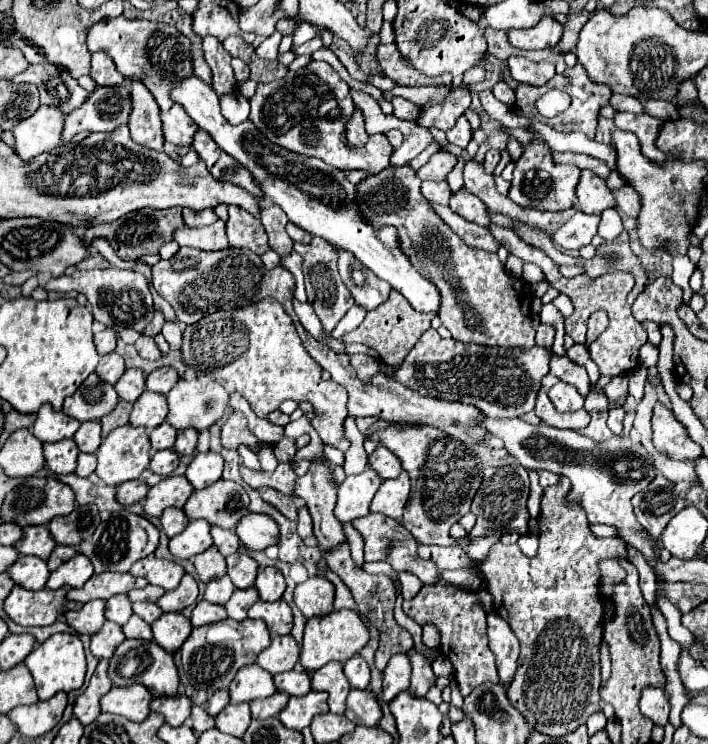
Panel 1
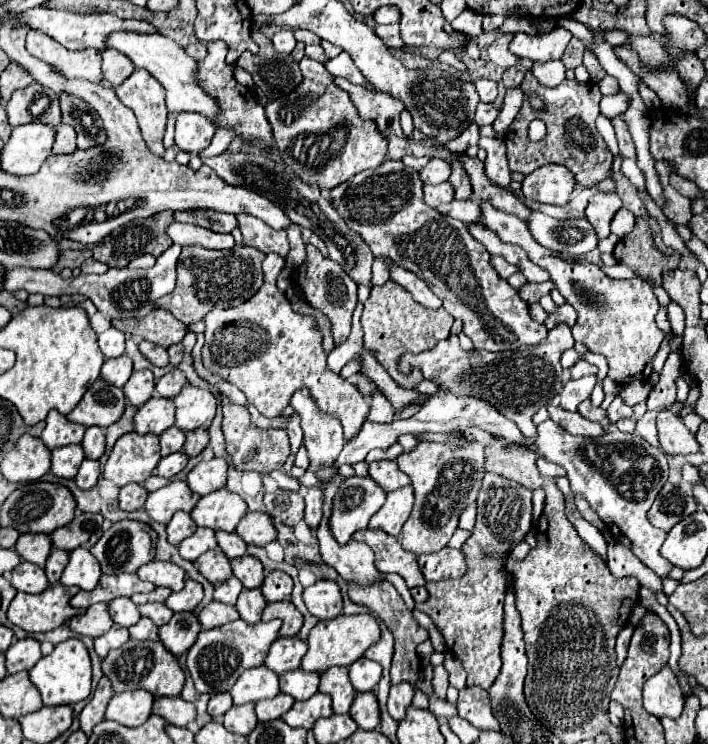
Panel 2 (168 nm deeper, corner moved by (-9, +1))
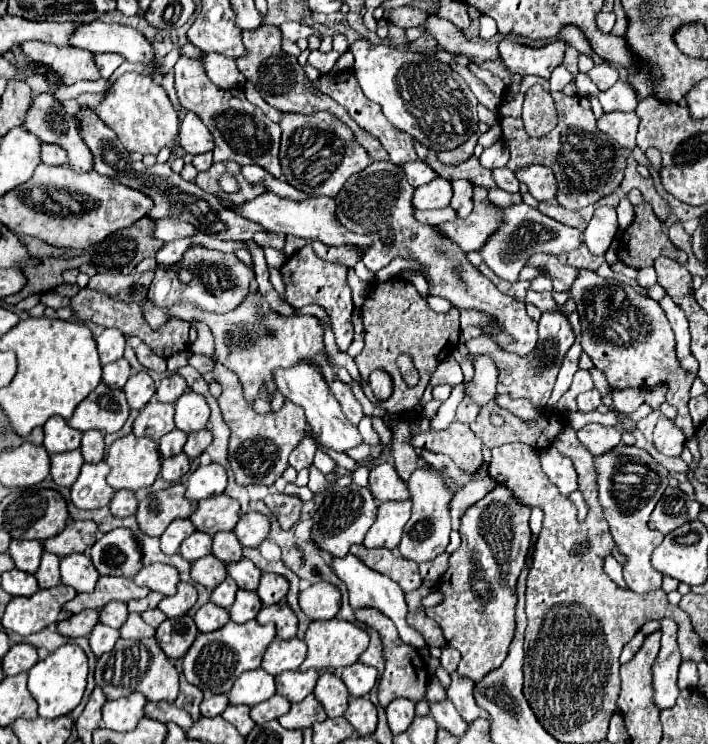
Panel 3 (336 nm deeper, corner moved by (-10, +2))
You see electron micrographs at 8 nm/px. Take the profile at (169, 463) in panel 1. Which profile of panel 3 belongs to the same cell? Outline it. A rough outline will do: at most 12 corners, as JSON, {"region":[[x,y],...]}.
{"region":[[183,452],[163,460],[161,478],[171,484],[189,472]]}

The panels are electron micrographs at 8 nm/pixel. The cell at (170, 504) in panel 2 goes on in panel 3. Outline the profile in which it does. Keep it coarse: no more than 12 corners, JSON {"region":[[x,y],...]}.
{"region":[[185,486],[147,494],[137,508],[139,528],[161,536],[175,518],[189,518],[197,502]]}

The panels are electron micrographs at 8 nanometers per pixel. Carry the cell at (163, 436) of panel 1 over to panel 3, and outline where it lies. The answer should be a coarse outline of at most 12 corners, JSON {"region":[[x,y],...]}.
{"region":[[173,430],[159,440],[163,458],[183,450],[187,434]]}

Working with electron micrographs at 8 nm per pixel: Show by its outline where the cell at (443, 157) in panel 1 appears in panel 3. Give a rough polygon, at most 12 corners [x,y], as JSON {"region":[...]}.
{"region":[[421,160],[401,164],[411,186],[423,186],[439,174]]}

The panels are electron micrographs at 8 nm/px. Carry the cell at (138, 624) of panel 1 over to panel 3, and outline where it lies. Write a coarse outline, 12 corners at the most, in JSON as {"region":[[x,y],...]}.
{"region":[[131,612],[121,638],[155,638],[141,614]]}

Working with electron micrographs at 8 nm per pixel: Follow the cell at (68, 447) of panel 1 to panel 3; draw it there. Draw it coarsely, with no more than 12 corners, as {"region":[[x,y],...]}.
{"region":[[79,450],[51,454],[51,476],[59,486],[77,480]]}

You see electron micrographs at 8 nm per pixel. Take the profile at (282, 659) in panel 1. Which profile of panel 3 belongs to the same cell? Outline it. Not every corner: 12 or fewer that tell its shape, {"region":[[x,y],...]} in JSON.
{"region":[[275,638],[261,668],[273,676],[297,670],[305,660],[303,640]]}

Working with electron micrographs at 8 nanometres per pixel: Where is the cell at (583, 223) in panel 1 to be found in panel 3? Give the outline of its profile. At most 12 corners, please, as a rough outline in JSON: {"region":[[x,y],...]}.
{"region":[[527,204],[507,210],[481,250],[483,262],[515,282],[531,254],[571,252],[583,244]]}

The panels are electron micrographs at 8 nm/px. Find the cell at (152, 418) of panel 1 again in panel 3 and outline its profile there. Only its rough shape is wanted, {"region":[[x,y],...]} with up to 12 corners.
{"region":[[149,400],[133,422],[135,436],[159,440],[175,428],[173,404]]}

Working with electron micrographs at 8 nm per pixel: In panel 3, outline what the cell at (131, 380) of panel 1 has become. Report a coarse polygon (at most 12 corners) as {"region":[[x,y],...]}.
{"region":[[147,372],[127,380],[123,392],[129,406],[141,410],[155,394]]}

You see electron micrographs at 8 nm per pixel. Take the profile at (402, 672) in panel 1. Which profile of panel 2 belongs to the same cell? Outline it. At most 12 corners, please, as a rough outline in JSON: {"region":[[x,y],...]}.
{"region":[[394,685],[388,713],[402,721],[414,697],[412,685]]}

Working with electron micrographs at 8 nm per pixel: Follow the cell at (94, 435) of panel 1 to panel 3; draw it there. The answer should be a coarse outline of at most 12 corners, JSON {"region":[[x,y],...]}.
{"region":[[83,432],[81,454],[85,462],[101,462],[105,456],[103,434]]}

